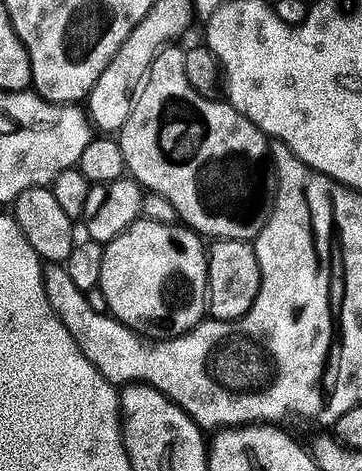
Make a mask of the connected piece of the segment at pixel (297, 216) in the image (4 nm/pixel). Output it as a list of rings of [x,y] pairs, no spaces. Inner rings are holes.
[[[272,143],[269,148],[269,156],[271,160],[283,158],[283,170],[275,174],[276,181],[279,181],[277,192],[274,195],[275,211],[272,212],[271,218],[265,224],[263,233],[257,239],[258,245],[255,246],[257,260],[263,269],[261,292],[257,294],[257,304],[253,304],[253,308],[249,308],[249,312],[245,316],[241,316],[241,320],[236,322],[204,320],[200,326],[193,328],[187,334],[180,334],[167,340],[171,342],[142,342],[139,339],[142,337],[136,331],[129,329],[125,324],[121,324],[119,319],[111,317],[110,313],[104,312],[102,309],[99,311],[90,302],[89,299],[91,298],[77,288],[77,285],[73,284],[73,279],[69,276],[66,265],[48,265],[43,275],[49,300],[59,314],[59,319],[66,326],[69,326],[69,336],[73,336],[73,340],[77,344],[77,348],[81,348],[85,360],[89,360],[89,364],[93,364],[93,368],[97,368],[97,372],[101,372],[101,376],[106,382],[111,383],[116,388],[136,384],[152,386],[154,390],[161,392],[169,400],[176,402],[204,432],[218,432],[236,426],[255,426],[259,423],[287,424],[285,422],[289,421],[290,418],[304,418],[305,421],[312,422],[316,427],[323,428],[323,414],[327,414],[327,406],[331,406],[331,390],[335,390],[335,386],[331,386],[330,380],[325,375],[337,336],[337,318],[333,313],[333,306],[331,310],[331,246],[333,250],[333,235],[336,233],[333,204],[341,197],[341,194],[338,189],[335,189],[335,184],[330,178],[325,177],[315,169],[309,168],[300,158],[296,157],[287,145]]]

